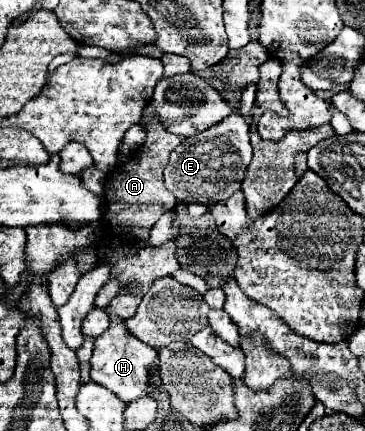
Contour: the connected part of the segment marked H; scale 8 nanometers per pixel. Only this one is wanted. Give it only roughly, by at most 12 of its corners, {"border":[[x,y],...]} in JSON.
{"border":[[112,319],[96,337],[92,381],[124,403],[148,395],[158,351]]}

